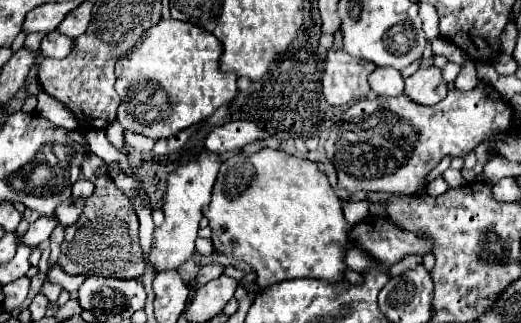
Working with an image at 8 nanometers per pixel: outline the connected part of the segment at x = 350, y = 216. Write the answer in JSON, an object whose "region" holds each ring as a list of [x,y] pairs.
{"region":[[[365,200],[351,203],[345,202],[343,204],[343,213],[346,221],[353,226],[368,217],[371,204]]]}

